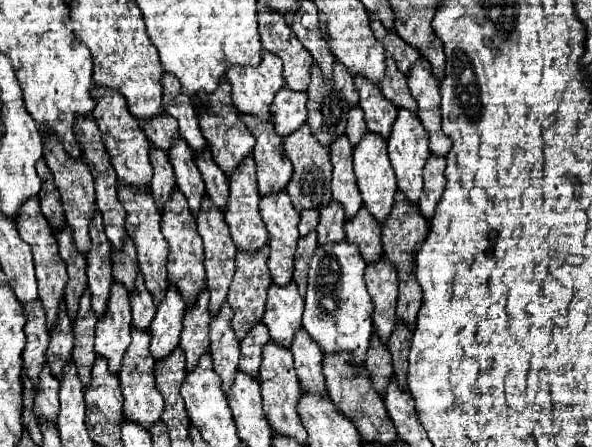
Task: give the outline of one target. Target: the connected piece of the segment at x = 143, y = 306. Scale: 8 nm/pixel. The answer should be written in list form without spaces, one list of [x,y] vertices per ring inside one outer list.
[[[139,272],[139,276],[137,276],[135,290],[131,292],[129,298],[131,298],[131,310],[133,310],[133,328],[135,328],[135,330],[141,330],[141,332],[147,332],[151,320],[155,318],[157,306],[155,306],[153,296],[149,294],[149,290],[147,290],[145,284],[143,284],[141,272]]]

